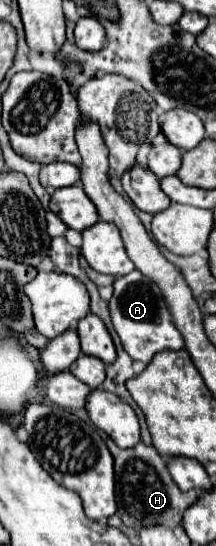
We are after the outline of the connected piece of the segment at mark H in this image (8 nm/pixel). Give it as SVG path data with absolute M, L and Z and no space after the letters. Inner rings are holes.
M107 438L105 444L115 460L115 492L117 492L117 504L121 508L123 524L135 530L155 524L167 524L167 526L181 524L183 512L199 496L197 490L181 492L167 470L165 458L153 446L145 446L143 442L139 442L133 448L123 450L111 438Z

